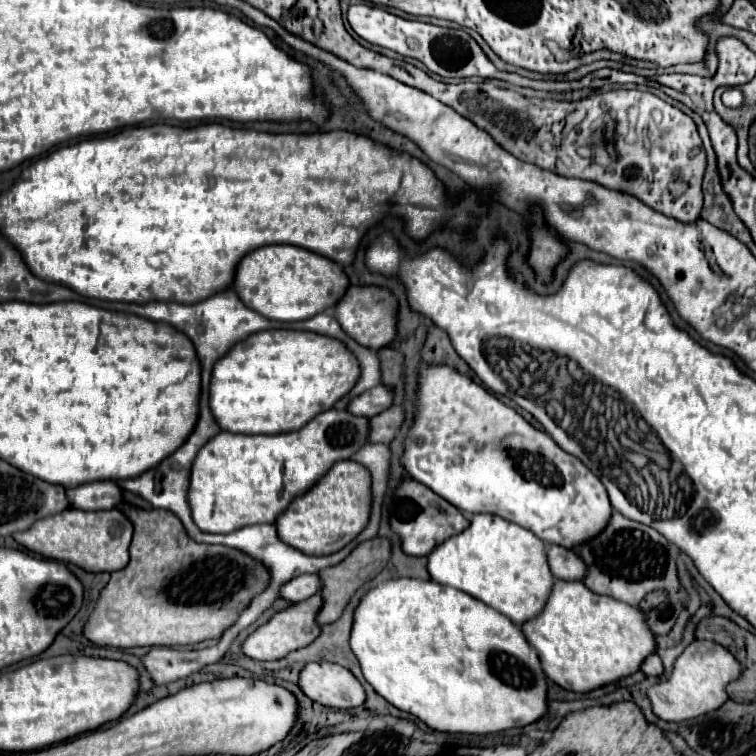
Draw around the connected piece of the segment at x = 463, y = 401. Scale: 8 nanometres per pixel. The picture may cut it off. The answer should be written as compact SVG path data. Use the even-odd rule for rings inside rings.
M428 365L420 373L418 417L406 437L402 463L416 481L448 499L466 517L476 513L500 515L532 531L544 543L566 549L574 549L600 535L614 513L606 487L580 459L562 451L548 433L532 427L520 413L498 401L470 377L446 365Z

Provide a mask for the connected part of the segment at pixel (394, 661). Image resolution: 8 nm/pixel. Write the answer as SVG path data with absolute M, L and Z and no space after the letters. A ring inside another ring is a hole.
M402 577L402 579L384 581L382 585L368 591L366 597L360 601L356 613L354 613L354 627L352 627L350 647L352 647L354 655L360 661L360 667L362 667L362 673L364 673L366 681L376 689L376 693L380 693L388 703L392 703L400 711L406 711L406 713L418 717L430 729L448 731L448 733L488 735L488 733L498 733L498 731L506 731L506 729L514 729L514 727L526 727L530 723L536 723L538 719L542 719L548 713L548 683L550 681L548 681L548 677L542 669L542 663L540 663L540 657L538 657L536 649L532 649L532 645L524 637L522 629L518 625L514 625L508 617L504 617L502 613L484 605L482 601L470 597L468 593L462 593L458 589L452 589L452 587L444 587L436 581L422 581L422 579Z

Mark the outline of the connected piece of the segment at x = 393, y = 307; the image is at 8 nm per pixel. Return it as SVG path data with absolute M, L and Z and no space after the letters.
M350 287L348 293L336 305L336 319L344 325L344 331L352 335L360 345L370 349L382 349L394 341L398 333L398 299L386 287Z

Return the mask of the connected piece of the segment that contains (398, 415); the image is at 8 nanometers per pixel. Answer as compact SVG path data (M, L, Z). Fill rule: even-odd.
M392 405L390 409L372 417L370 419L370 423L372 423L370 441L388 445L396 437L396 433L400 431L400 427L404 423L404 417L406 417L406 411L400 405Z

